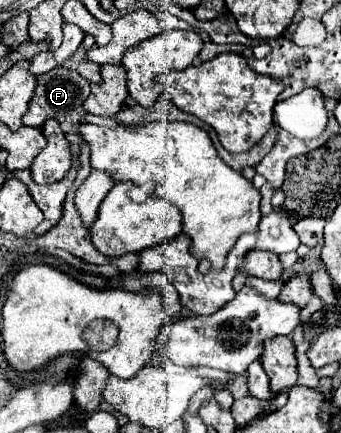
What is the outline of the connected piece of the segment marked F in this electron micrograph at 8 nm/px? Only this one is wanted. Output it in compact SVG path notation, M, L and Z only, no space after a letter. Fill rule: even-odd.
M57 66L51 72L37 76L37 90L33 100L29 102L27 114L23 116L23 124L41 128L47 118L55 118L65 134L73 132L77 126L81 126L81 120L87 114L83 110L83 102L89 98L89 86L91 84L79 72L71 72L63 66Z

